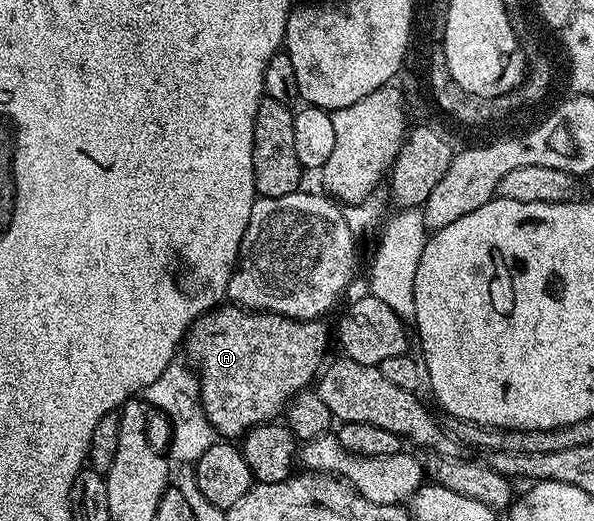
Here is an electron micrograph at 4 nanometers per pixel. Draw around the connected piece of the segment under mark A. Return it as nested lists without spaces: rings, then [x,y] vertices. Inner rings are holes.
[[[233,303],[227,304],[226,313],[211,312],[209,315],[203,316],[190,326],[184,338],[184,350],[188,356],[194,360],[193,368],[196,370],[199,383],[199,391],[201,393],[201,407],[206,412],[206,417],[210,421],[213,432],[222,439],[238,439],[241,438],[249,429],[257,425],[264,425],[275,420],[274,417],[283,412],[295,395],[311,384],[317,378],[320,370],[323,368],[324,360],[322,356],[326,353],[326,321],[319,319],[316,321],[293,321],[291,317],[281,317],[275,313],[259,313],[249,309],[243,309]]]

